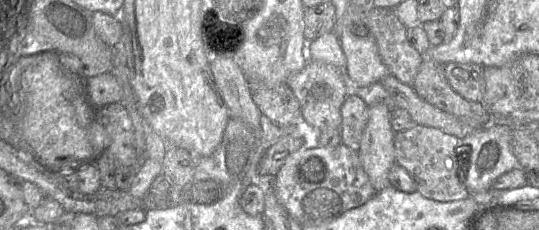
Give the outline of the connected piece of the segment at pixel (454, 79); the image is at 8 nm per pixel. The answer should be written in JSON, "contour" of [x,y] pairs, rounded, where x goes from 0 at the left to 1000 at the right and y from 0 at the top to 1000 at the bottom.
{"contour":[[[837,270],[824,287],[835,374],[861,426],[896,443],[902,396],[902,296],[885,278]]]}

